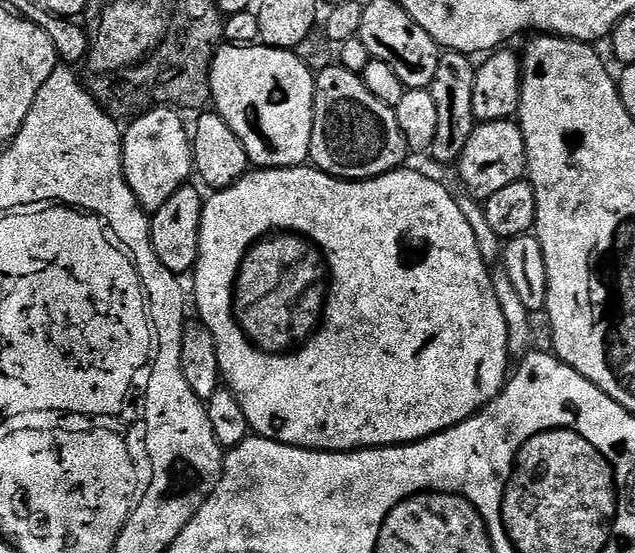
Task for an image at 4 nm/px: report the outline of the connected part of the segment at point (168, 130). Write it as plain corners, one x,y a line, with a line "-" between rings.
156,106
134,117
123,132
123,173
129,190
148,214
161,210
193,176
191,136
179,116
170,106

